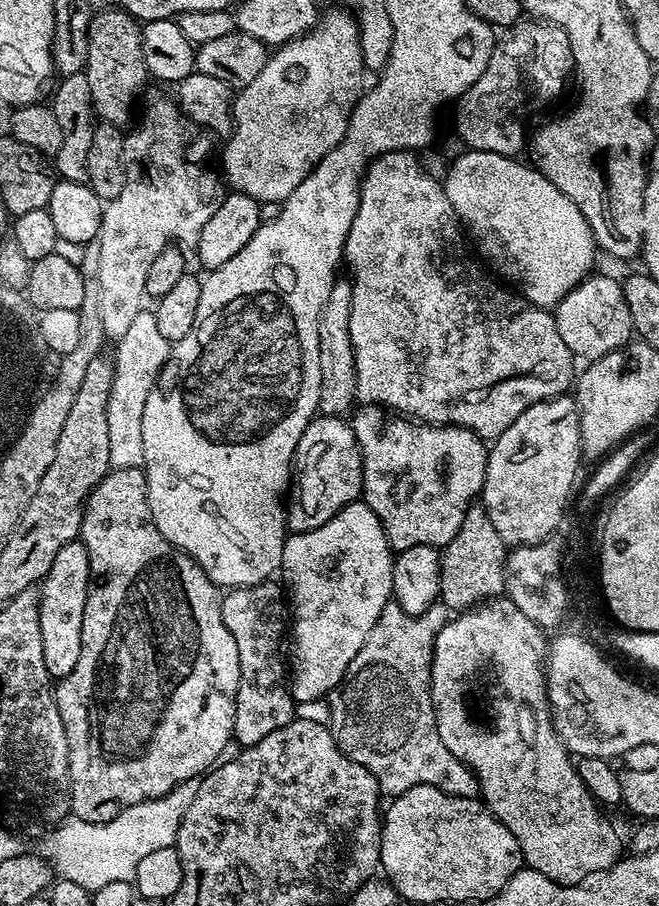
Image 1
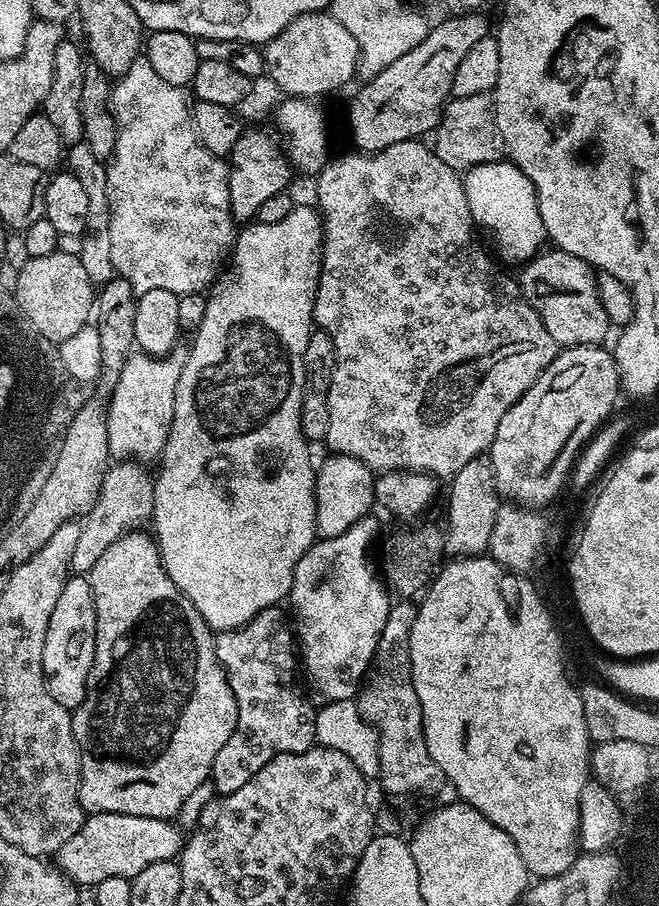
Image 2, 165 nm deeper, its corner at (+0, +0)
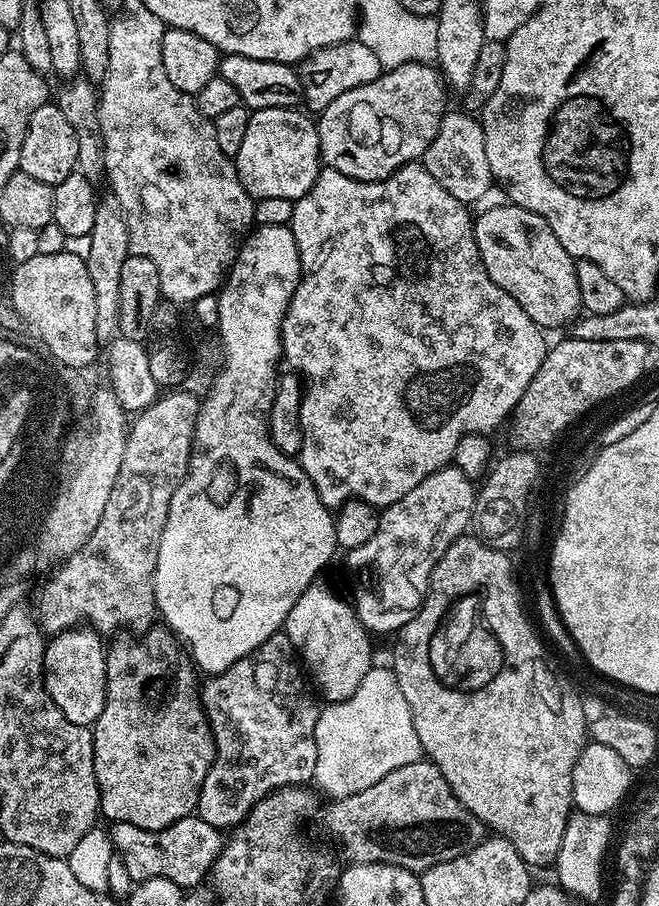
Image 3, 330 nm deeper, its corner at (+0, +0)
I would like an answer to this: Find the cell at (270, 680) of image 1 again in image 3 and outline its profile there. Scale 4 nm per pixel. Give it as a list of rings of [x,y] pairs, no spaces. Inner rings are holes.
[[[284,630],[275,632],[246,658],[234,662],[234,666],[216,676],[208,676],[205,681],[200,688],[200,707],[203,708],[212,731],[216,756],[200,787],[198,815],[210,822],[210,826],[232,830],[243,824],[256,803],[266,799],[270,793],[279,788],[307,785],[315,777],[318,762],[316,723],[320,717],[321,705],[316,704],[312,697],[313,689],[306,679],[296,647]]]

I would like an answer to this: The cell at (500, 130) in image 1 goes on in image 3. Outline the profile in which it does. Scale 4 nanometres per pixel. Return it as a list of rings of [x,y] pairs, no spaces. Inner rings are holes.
[[[445,111],[438,134],[425,150],[422,163],[434,178],[438,178],[438,182],[442,182],[442,186],[446,186],[446,191],[466,205],[475,205],[475,200],[482,199],[494,188],[490,162],[486,159],[483,123],[464,112]]]

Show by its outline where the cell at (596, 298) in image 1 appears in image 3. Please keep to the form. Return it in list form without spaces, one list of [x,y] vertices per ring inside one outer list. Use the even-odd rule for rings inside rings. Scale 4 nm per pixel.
[[[511,202],[488,208],[475,217],[472,229],[478,242],[478,254],[486,266],[486,274],[541,329],[571,325],[581,311],[576,277],[576,260],[558,242],[546,218]]]

